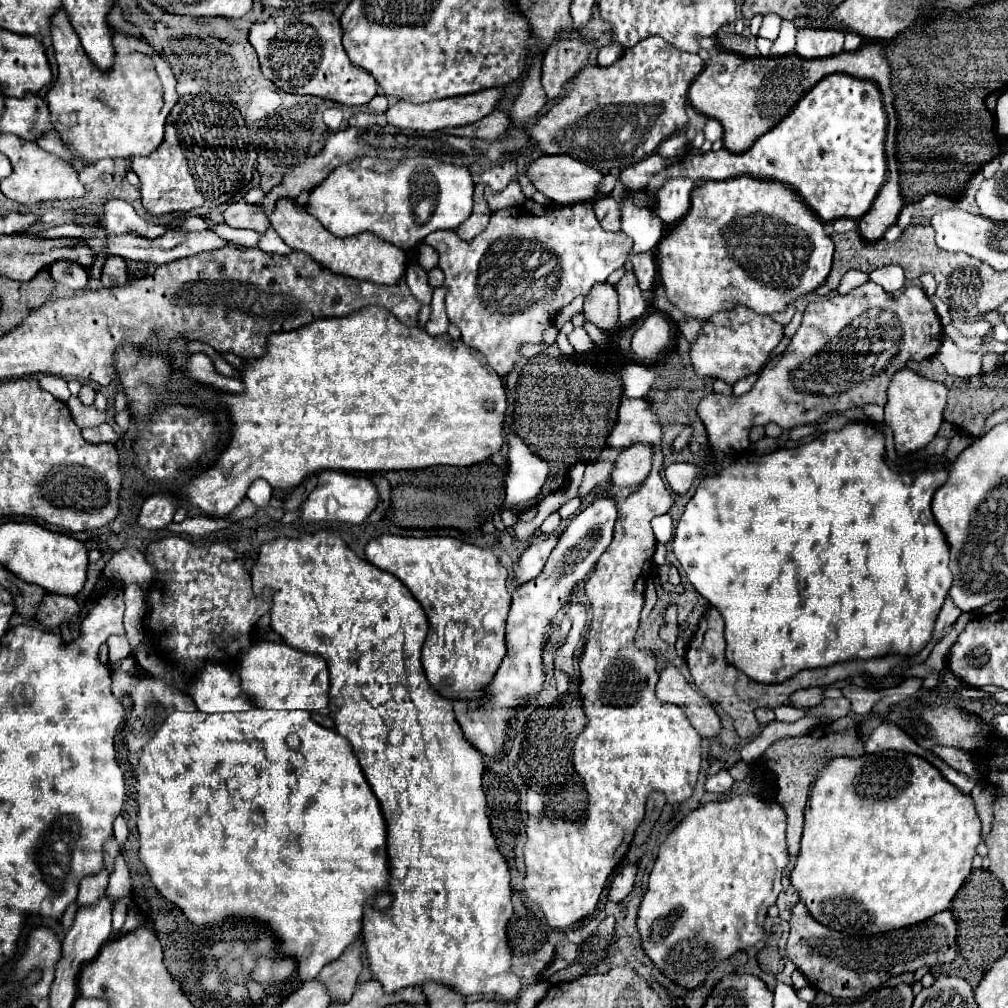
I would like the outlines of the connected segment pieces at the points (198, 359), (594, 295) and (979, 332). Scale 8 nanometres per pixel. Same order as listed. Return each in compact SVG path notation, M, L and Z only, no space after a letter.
M193 353L185 371L193 379L197 379L197 381L201 381L205 385L213 385L213 387L229 391L229 393L243 393L243 383L237 381L237 379L229 379L229 377L219 375L215 371L211 359L207 355L203 355L203 353Z
M597 283L585 297L585 307L583 307L585 319L595 323L603 331L611 331L617 325L619 317L619 307L617 307L617 289L615 285Z
M986 321L976 323L958 322L954 325L966 337L984 336L992 328L991 324Z

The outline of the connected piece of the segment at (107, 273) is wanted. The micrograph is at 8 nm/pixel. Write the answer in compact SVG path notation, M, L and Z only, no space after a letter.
M117 255L107 257L103 267L103 277L101 277L103 287L117 287L117 285L125 285L127 281L129 281L129 275L127 275L125 259Z

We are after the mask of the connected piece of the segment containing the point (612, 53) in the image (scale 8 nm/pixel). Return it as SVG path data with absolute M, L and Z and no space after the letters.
M609 41L607 45L603 45L597 53L597 65L611 65L613 61L617 61L621 55L623 55L623 45L615 43L615 41Z

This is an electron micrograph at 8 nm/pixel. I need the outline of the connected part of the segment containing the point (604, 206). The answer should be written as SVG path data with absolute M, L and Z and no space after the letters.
M607 195L607 197L601 197L597 203L595 203L595 215L601 223L601 227L605 231L619 231L621 229L621 223L619 223L619 203Z

